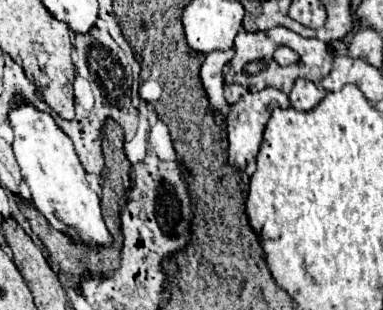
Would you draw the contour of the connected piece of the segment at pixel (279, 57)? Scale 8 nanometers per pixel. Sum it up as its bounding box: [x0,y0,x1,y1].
[274,47,298,65]

